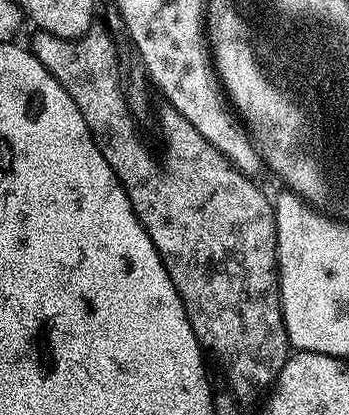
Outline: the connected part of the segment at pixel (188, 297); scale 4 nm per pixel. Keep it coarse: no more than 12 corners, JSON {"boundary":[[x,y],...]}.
{"boundary":[[32,32],[230,379],[292,352],[272,198],[170,107],[125,114],[112,34]]}

